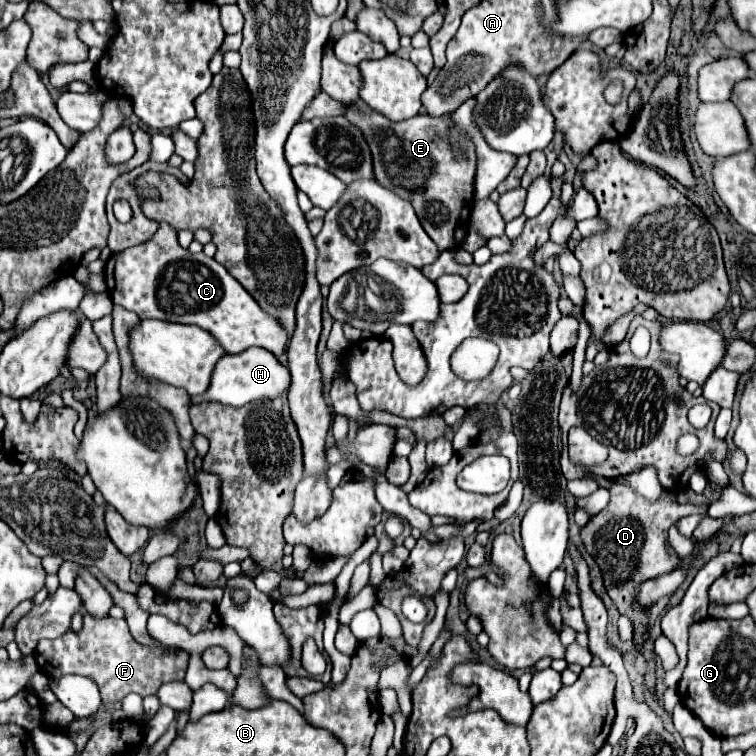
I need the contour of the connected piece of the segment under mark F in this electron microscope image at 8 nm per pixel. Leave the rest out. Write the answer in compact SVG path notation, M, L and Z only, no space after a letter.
M83 612L83 628L79 632L71 630L71 632L59 636L55 640L41 640L37 650L35 650L35 660L37 660L39 672L43 672L47 678L53 678L53 680L57 678L57 672L61 672L61 676L65 676L65 674L79 674L79 676L91 678L99 686L103 704L117 704L131 692L135 692L135 694L145 698L145 696L155 694L161 684L184 680L189 655L182 649L173 652L149 650L149 646L141 646L139 642L133 640L133 636L129 634L125 618L121 618L121 620L111 618L111 616L93 618L93 616L89 616L89 612Z

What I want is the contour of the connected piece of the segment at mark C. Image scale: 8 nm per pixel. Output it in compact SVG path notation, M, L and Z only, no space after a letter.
M161 224L153 240L113 254L105 266L105 282L111 300L135 312L139 318L157 318L167 322L201 326L203 330L209 330L229 354L239 354L251 346L261 346L275 356L281 356L285 352L287 332L281 322L277 322L277 318L273 318L271 314L265 314L259 304L249 296L249 292L243 290L225 270L225 266L219 264L215 258L207 258L205 254L191 256L189 250L183 250L177 242L175 230L169 224Z

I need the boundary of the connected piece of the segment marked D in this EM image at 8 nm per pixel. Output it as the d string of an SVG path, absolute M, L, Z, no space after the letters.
M613 482L609 490L611 490L609 504L587 522L587 526L581 530L581 538L585 550L593 556L593 560L601 568L607 594L617 606L619 614L631 620L635 640L645 642L649 638L647 630L649 610L641 610L641 606L637 606L637 586L641 586L641 582L645 580L659 578L661 574L667 574L677 568L679 560L669 550L667 530L679 518L695 514L695 506L677 504L676 494L667 490L663 491L663 498L659 502L649 502L617 482Z

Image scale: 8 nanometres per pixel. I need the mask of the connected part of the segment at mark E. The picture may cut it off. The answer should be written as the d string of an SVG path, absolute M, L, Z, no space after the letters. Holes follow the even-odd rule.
M357 102L347 106L345 118L365 134L373 156L375 180L413 204L421 226L441 252L455 248L455 236L467 234L469 226L477 156L470 137L455 128L449 128L451 114L441 118L419 114L417 118L409 118L405 122L391 122L383 114L365 106L365 102ZM449 142L465 148L463 160L453 158Z

